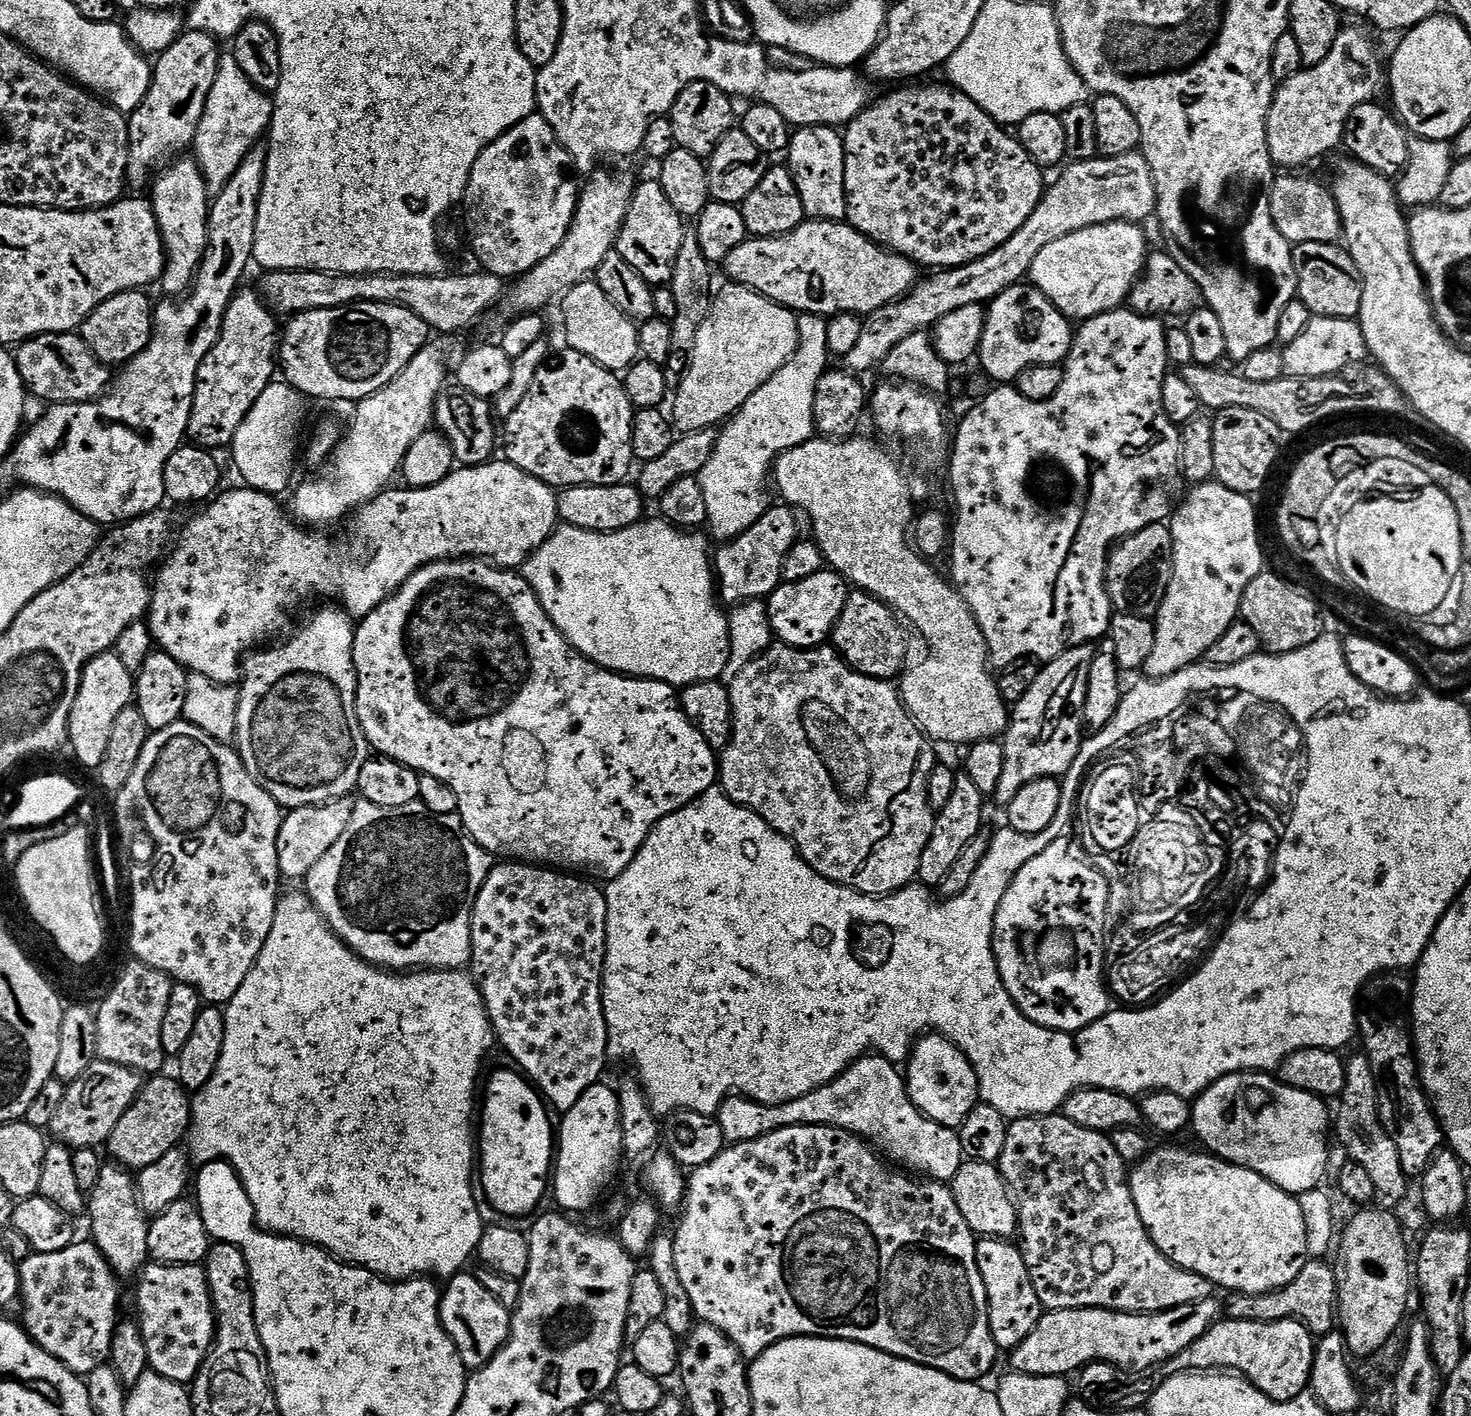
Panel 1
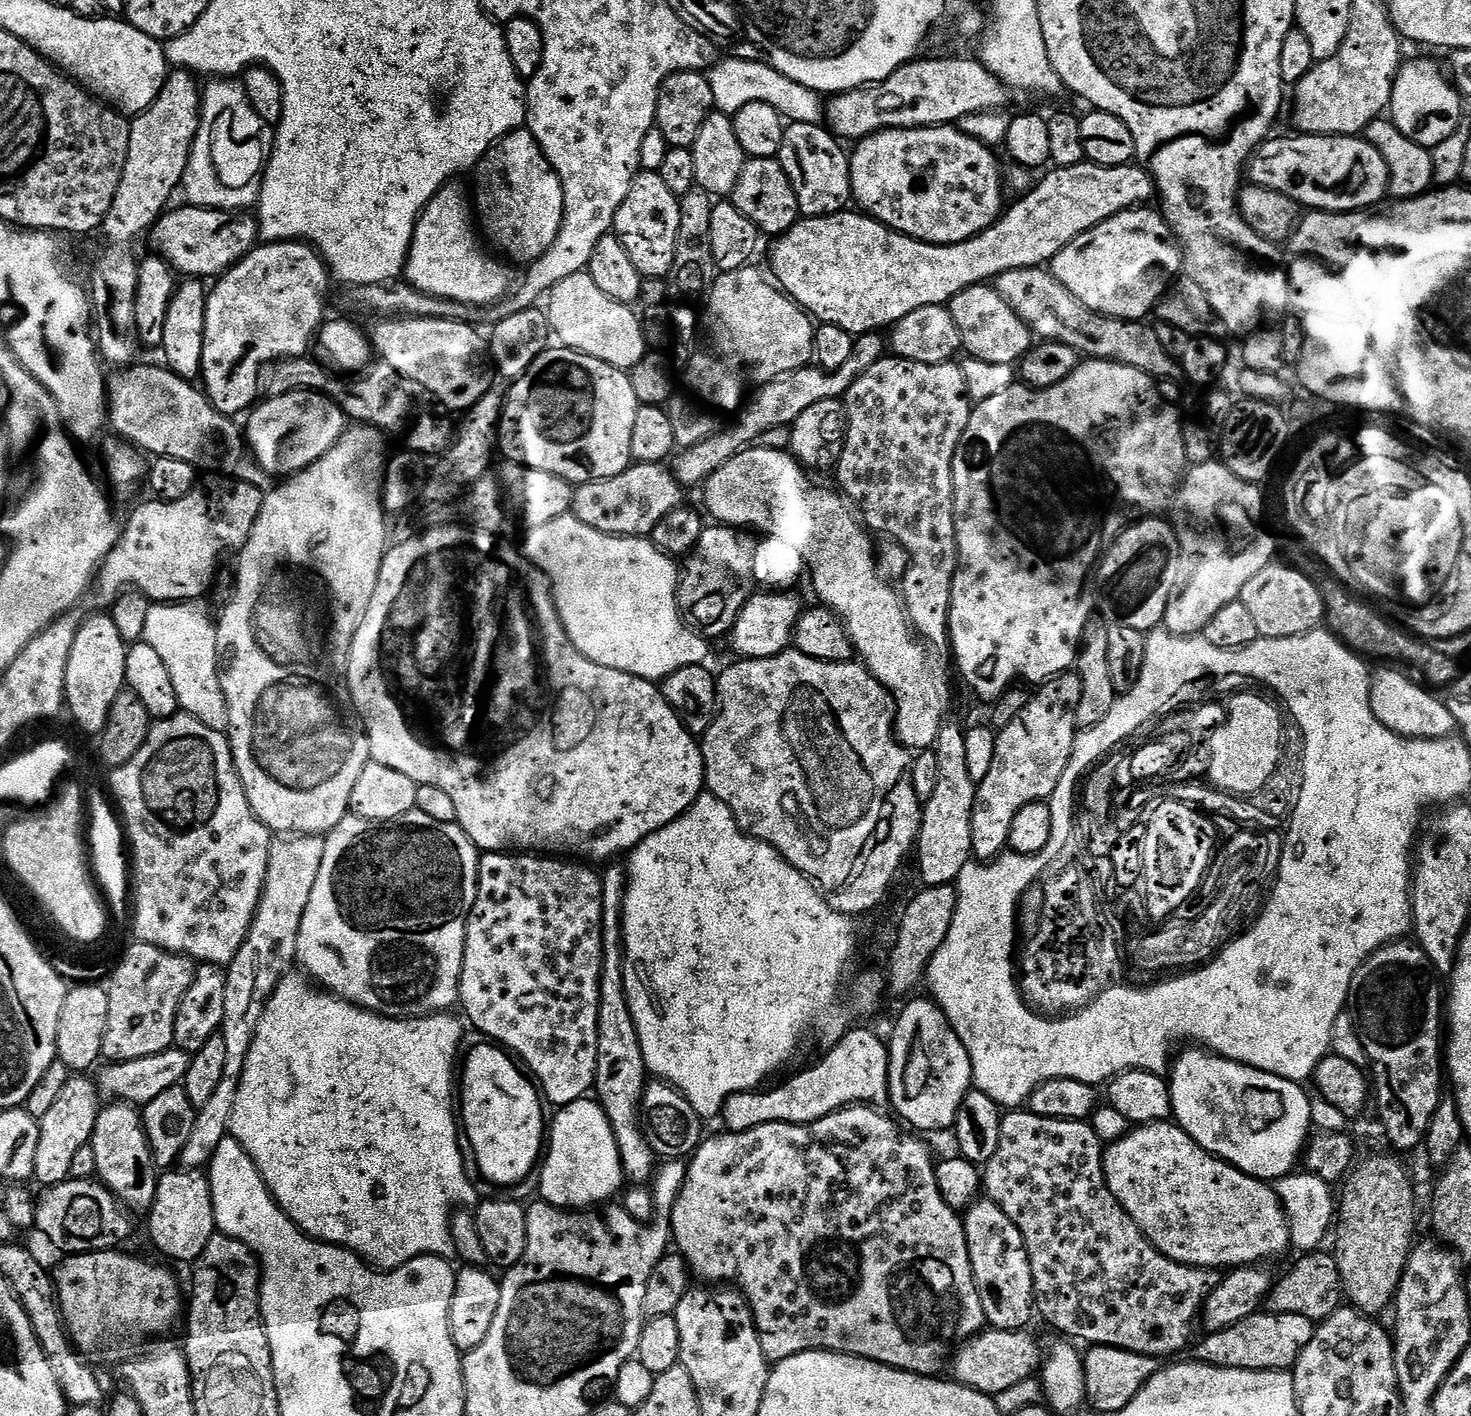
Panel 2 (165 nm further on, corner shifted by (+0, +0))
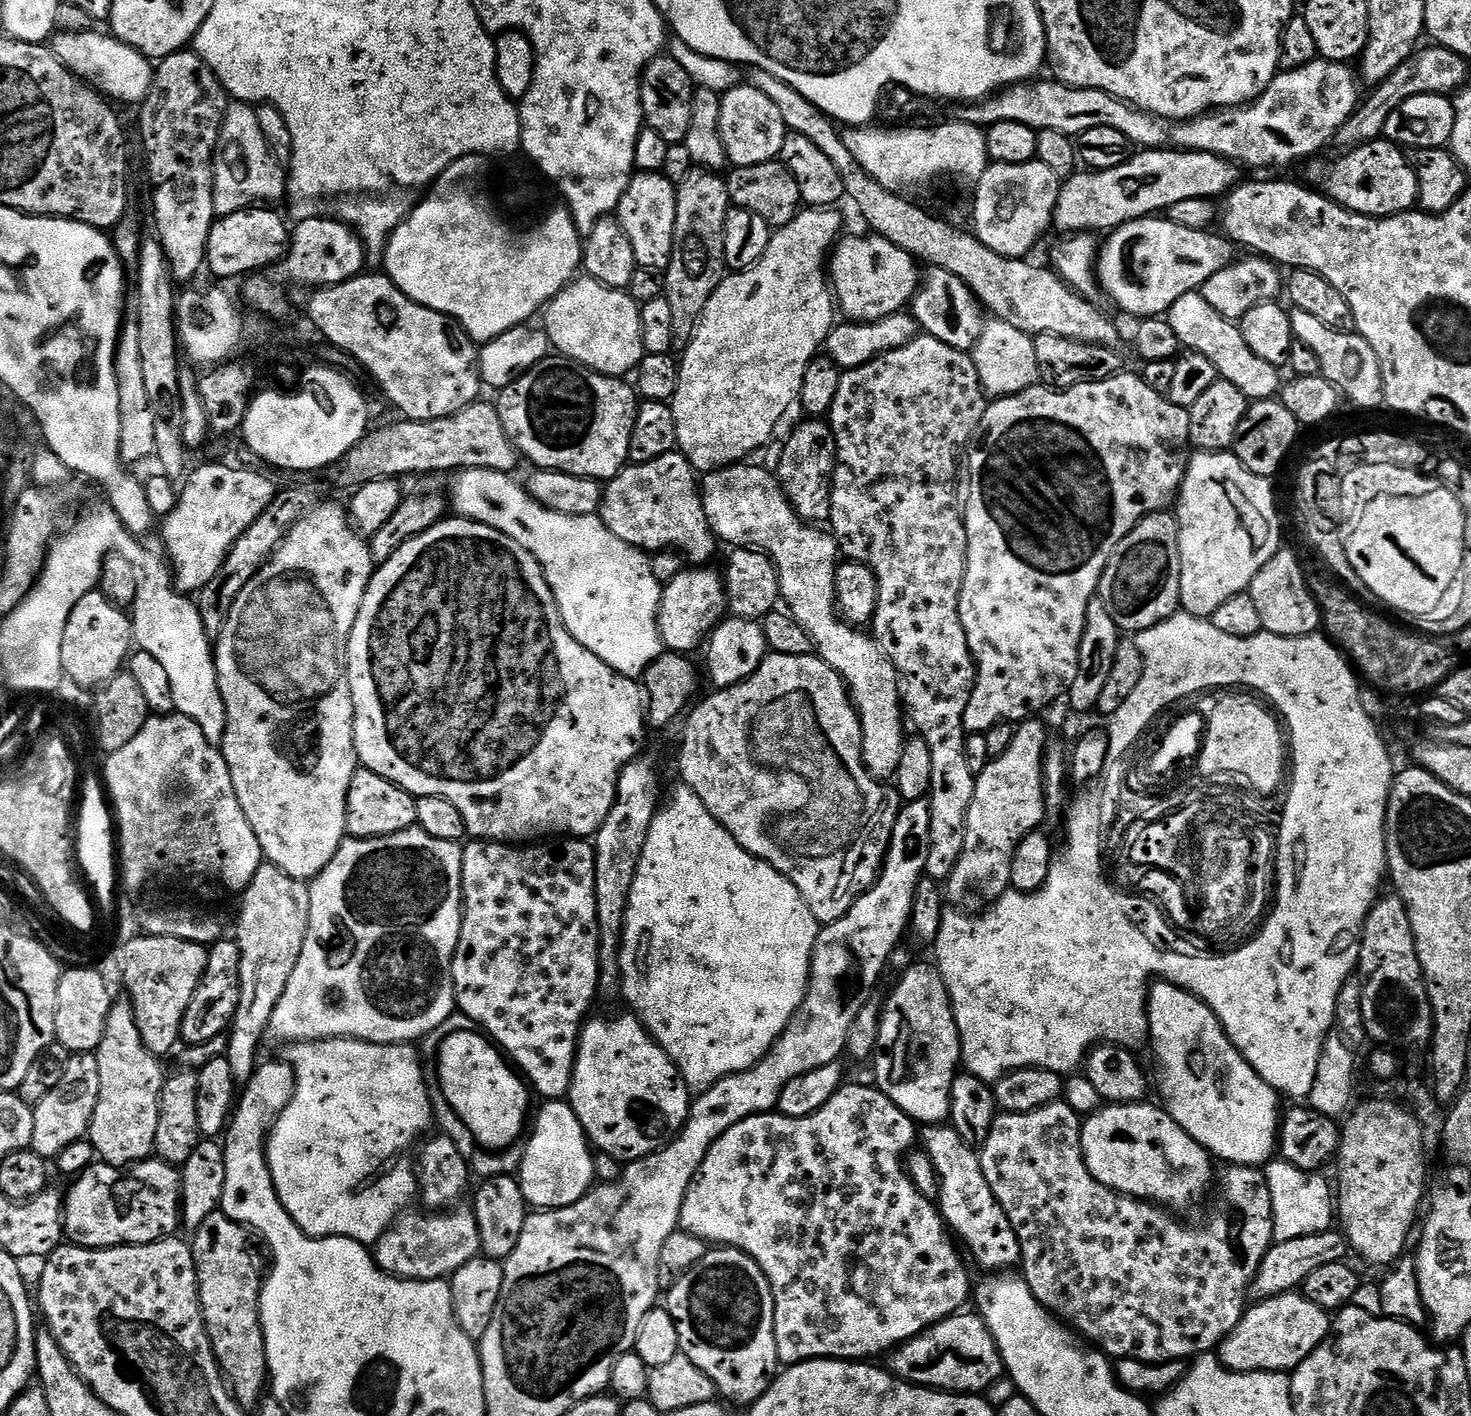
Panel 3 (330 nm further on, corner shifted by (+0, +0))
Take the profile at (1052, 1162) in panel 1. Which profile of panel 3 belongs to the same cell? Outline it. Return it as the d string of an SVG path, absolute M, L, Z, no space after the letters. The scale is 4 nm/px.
M1063 1102L1047 1104L1026 1114L1006 1112L997 1115L990 1130L990 1138L986 1138L986 1142L979 1149L982 1174L986 1174L986 1182L990 1182L994 1198L998 1198L1002 1210L1006 1210L1006 1218L1010 1218L1010 1226L1014 1226L1014 1234L1018 1234L1022 1275L1030 1286L1034 1298L1038 1298L1040 1305L1057 1320L1075 1329L1089 1345L1095 1346L1105 1356L1116 1360L1136 1359L1144 1364L1158 1365L1168 1361L1184 1362L1187 1361L1187 1356L1195 1358L1219 1349L1220 1343L1232 1333L1234 1326L1238 1326L1238 1322L1244 1317L1248 1283L1252 1281L1262 1258L1274 1243L1272 1203L1264 1172L1256 1166L1225 1167L1226 1170L1221 1176L1219 1173L1218 1188L1220 1184L1220 1196L1228 1203L1228 1212L1220 1212L1217 1216L1210 1217L1205 1224L1200 1224L1197 1228L1187 1228L1186 1225L1179 1224L1172 1217L1175 1215L1169 1214L1165 1209L1151 1202L1135 1200L1132 1196L1122 1196L1113 1188L1102 1186L1102 1182L1095 1180L1086 1166L1080 1149L1081 1123L1081 1117L1076 1115L1069 1104Z

